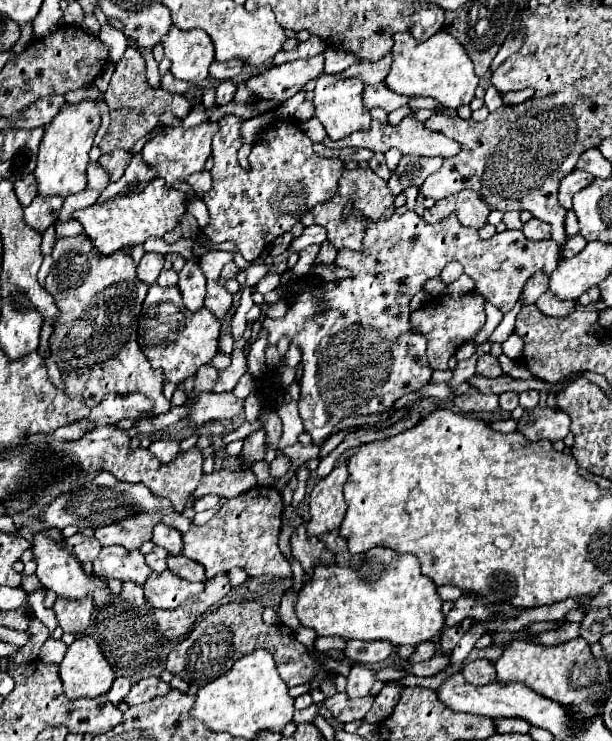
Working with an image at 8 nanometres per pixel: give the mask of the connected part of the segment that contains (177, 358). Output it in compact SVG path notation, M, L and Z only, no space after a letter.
M152 283L148 295L142 303L142 313L138 321L138 345L148 357L154 369L164 371L164 381L180 383L192 377L196 369L214 359L218 353L216 341L220 335L220 321L206 307L192 313L184 307L178 287L160 287Z

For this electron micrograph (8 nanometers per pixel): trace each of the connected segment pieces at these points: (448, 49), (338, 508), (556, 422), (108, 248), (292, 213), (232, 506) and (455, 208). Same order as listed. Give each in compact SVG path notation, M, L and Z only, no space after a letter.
M438 31L426 41L416 41L408 33L398 33L394 37L394 61L384 83L398 95L424 95L432 97L444 107L468 105L474 99L478 87L478 77L472 69L470 57L464 53L464 47L446 31Z
M342 455L332 473L320 479L310 493L310 515L308 515L308 537L318 537L336 529L344 517L344 497L342 485L348 479L346 455Z
M536 407L524 413L518 423L518 431L524 433L528 441L558 441L570 433L570 417L562 409Z
M154 179L144 191L114 197L108 199L102 205L92 205L86 209L80 209L74 213L74 219L78 219L84 225L86 235L94 241L94 247L102 255L112 255L114 251L126 247L126 245L140 245L148 237L164 237L170 233L186 213L186 199L182 191L166 189L160 179Z
M226 115L218 123L220 131L212 139L212 189L202 197L210 213L204 235L214 243L232 241L246 261L254 261L278 235L290 231L308 209L330 201L338 193L338 179L346 165L342 159L318 157L312 151L312 141L296 123L276 121L268 125L260 141L254 143L248 157L250 173L246 173L236 159L240 147L236 117Z
M258 485L242 497L226 499L220 511L216 511L216 515L206 525L192 525L192 529L182 535L182 555L204 565L208 579L216 577L218 573L228 573L232 567L242 567L250 577L274 575L292 579L290 563L278 547L282 509L282 497L274 487Z
M460 191L434 203L432 209L424 211L426 223L440 223L448 217L456 217L466 227L484 227L490 215L490 207L474 191Z

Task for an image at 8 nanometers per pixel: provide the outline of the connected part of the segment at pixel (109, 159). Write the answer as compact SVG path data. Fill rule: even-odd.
M118 149L118 151L108 153L108 155L102 155L102 157L98 159L98 163L100 163L100 165L106 169L106 173L110 175L110 183L118 181L118 179L124 175L124 169L128 167L130 157L132 157L132 155L130 155L128 151Z

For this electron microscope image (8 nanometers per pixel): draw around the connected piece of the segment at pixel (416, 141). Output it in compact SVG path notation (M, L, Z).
M406 115L402 119L402 123L398 127L382 127L378 121L372 121L372 127L370 131L364 131L364 133L352 133L348 135L348 139L344 141L328 141L328 137L324 139L324 143L328 147L364 147L364 149L370 149L374 153L386 153L388 149L398 149L402 151L402 155L424 155L424 157L442 157L442 159L448 159L448 157L454 157L458 153L458 143L450 137L446 137L444 133L440 131L430 131L422 121L416 119L416 115Z

